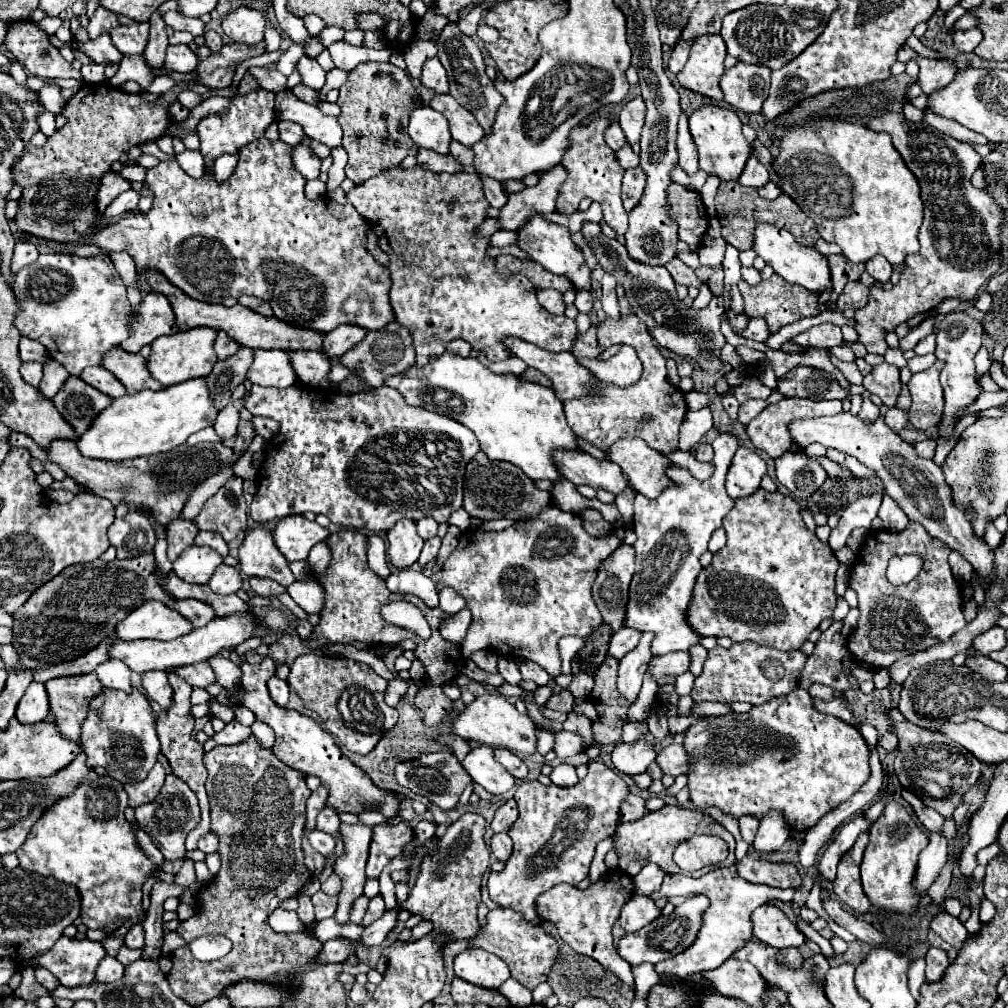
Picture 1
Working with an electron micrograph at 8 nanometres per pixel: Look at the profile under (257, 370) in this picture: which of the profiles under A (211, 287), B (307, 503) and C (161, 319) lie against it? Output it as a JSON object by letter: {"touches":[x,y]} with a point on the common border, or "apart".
{"A":"apart","B":{"touches":[274,387]},"C":"apart"}

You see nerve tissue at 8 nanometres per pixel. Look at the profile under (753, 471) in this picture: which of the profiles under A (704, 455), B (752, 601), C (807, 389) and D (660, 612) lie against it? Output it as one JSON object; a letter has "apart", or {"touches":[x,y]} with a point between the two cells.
{"A":"apart","B":{"touches":[748,495]},"C":"apart","D":{"touches":[726,475]}}

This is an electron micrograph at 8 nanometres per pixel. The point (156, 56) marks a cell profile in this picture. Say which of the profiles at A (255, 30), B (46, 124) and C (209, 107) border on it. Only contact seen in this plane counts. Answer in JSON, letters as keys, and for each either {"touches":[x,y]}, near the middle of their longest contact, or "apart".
{"A":"apart","B":"apart","C":"apart"}

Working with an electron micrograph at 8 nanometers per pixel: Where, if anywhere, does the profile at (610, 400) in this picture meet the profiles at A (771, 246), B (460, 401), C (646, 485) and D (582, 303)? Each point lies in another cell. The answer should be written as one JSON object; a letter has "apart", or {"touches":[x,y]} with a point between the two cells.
{"A":"apart","B":{"touches":[567,422]},"C":{"touches":[642,440]},"D":"apart"}

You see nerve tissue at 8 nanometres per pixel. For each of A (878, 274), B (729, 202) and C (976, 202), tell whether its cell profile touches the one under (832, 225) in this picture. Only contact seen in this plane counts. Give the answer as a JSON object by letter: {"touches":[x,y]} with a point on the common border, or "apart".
{"A":{"touches":[884,258]},"B":{"touches":[803,212]},"C":{"touches":[918,184]}}

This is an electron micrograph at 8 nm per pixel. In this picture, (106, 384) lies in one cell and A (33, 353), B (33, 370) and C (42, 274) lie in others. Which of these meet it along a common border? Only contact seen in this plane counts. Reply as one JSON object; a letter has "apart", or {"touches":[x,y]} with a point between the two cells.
{"A":"apart","B":"apart","C":{"touches":[89,366]}}

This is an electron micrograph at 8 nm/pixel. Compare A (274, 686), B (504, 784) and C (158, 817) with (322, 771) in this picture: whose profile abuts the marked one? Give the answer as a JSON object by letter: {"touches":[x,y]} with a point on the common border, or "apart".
{"A":{"touches":[270,695]},"B":"apart","C":"apart"}

